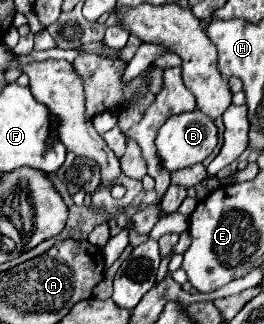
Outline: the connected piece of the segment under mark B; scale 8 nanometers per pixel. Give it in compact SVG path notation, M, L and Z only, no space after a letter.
M193 110L193 112L185 112L185 114L177 114L177 116L169 118L161 126L155 142L157 142L157 152L159 152L163 168L169 172L175 172L175 170L189 168L193 164L203 162L213 152L213 148L217 144L217 128L211 118L207 118L199 110Z

